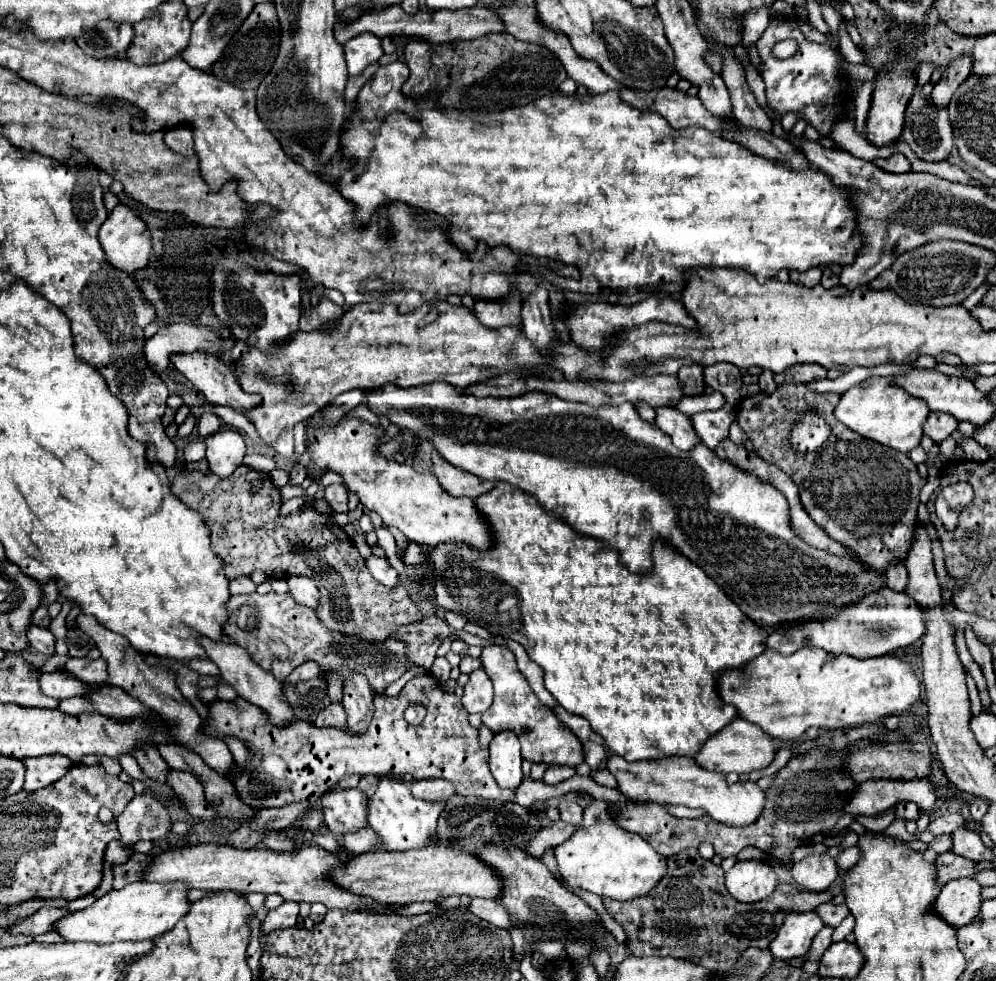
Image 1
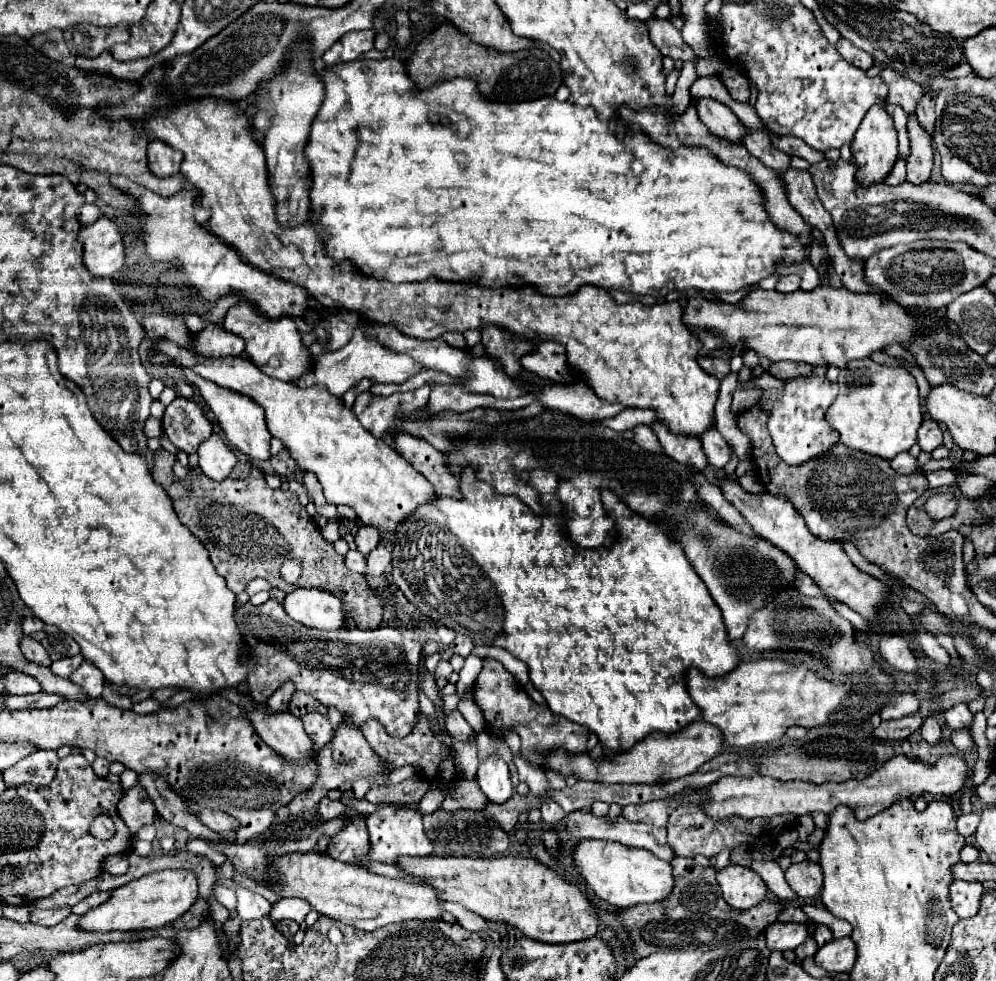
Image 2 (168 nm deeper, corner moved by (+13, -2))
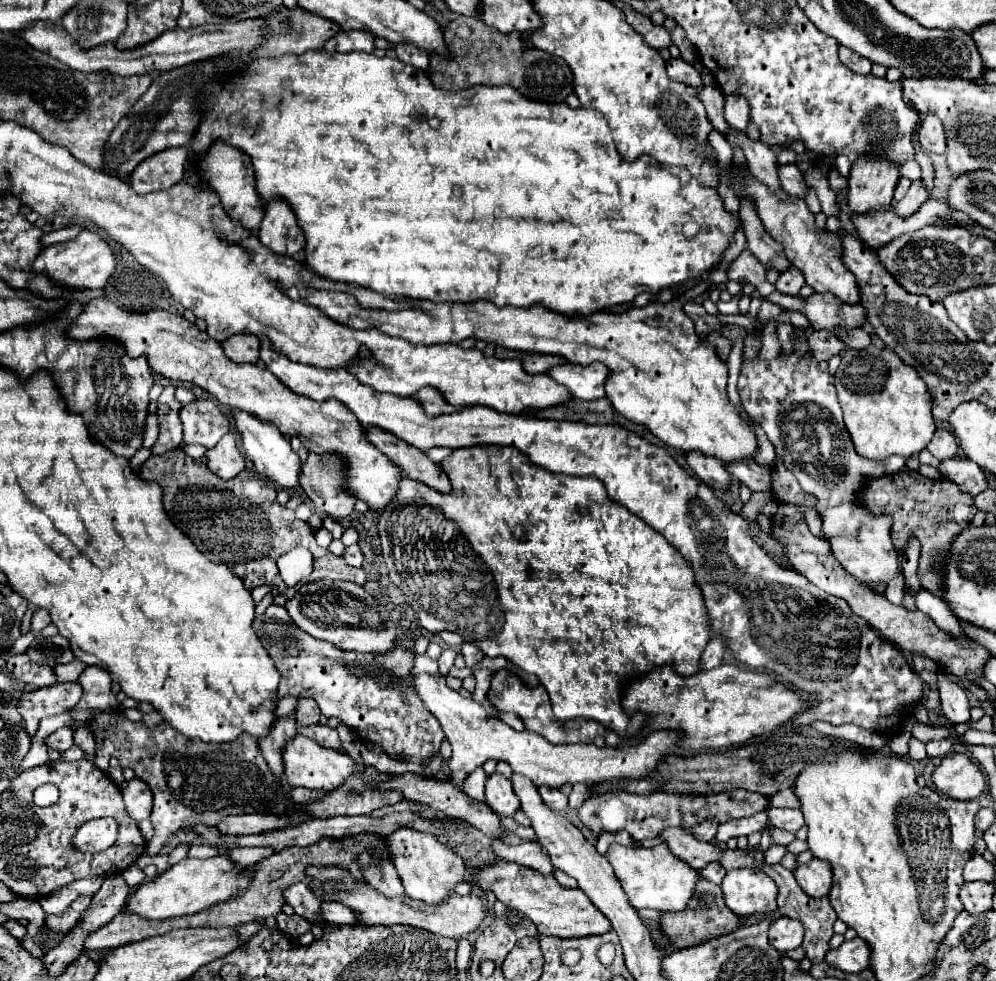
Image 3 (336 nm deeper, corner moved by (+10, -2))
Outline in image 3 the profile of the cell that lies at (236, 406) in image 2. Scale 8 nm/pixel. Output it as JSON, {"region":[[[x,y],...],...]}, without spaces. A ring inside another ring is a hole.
{"region":[[[234,413],[234,419],[236,419],[236,427],[238,427],[240,435],[242,435],[246,455],[254,463],[256,471],[262,477],[266,477],[268,481],[276,483],[274,485],[276,489],[302,491],[302,485],[298,483],[300,481],[300,459],[292,451],[292,447],[286,441],[286,437],[282,437],[282,433],[278,433],[278,429],[274,429],[274,425],[262,425],[262,421],[250,417],[248,413]]]}

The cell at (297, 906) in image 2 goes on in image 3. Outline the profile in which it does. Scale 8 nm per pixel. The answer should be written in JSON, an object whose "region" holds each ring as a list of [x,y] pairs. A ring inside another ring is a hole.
{"region":[[[324,901],[322,913],[326,913],[326,921],[336,925],[362,925],[360,917],[350,907],[336,901]]]}

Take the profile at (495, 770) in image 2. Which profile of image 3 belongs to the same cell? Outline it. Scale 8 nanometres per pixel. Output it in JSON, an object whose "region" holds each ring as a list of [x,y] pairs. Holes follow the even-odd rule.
{"region":[[[498,773],[486,781],[486,803],[500,817],[512,817],[520,809],[510,781]]]}

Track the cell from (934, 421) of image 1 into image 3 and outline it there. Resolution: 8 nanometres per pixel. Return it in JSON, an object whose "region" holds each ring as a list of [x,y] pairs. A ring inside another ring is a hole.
{"region":[[[938,429],[936,435],[932,437],[932,441],[928,443],[928,451],[938,459],[938,461],[944,461],[944,459],[954,459],[958,457],[958,441],[954,437],[954,433],[950,433],[948,429]]]}

